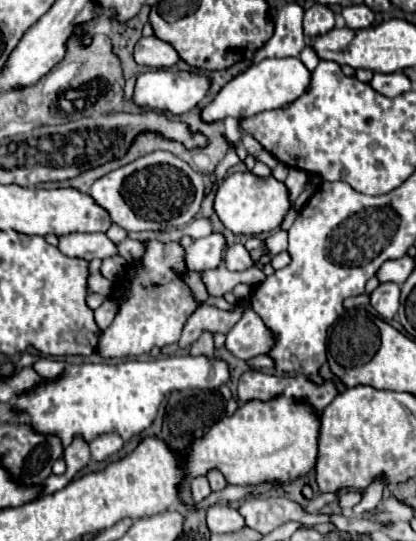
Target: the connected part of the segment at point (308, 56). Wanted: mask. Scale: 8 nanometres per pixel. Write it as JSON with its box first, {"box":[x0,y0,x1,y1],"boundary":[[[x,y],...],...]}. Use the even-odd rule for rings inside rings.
{"box":[299,43,319,71],"boundary":[[[307,43],[305,49],[301,51],[299,59],[303,61],[303,65],[305,65],[309,71],[315,71],[315,67],[317,67],[317,63],[319,63],[319,57],[317,57],[317,53],[313,51],[313,47],[309,47],[309,43]]]}

